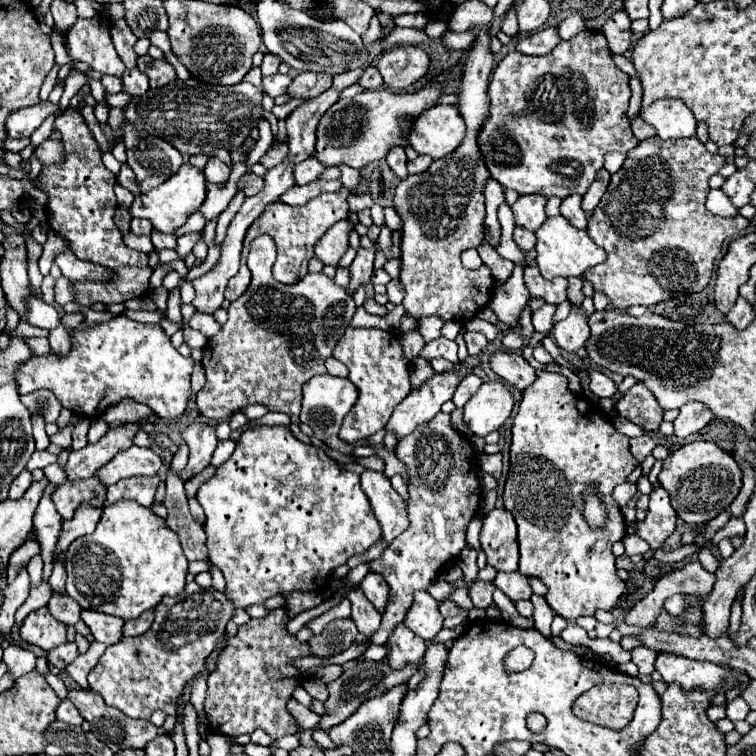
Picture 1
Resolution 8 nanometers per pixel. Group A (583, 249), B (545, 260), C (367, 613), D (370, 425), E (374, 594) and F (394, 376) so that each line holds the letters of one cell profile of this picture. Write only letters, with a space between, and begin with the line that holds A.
A B
C
D F
E

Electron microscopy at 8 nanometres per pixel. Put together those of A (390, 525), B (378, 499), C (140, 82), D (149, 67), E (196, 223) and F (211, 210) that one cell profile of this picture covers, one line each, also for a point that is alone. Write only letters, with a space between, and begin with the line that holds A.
A B
C
D
E
F

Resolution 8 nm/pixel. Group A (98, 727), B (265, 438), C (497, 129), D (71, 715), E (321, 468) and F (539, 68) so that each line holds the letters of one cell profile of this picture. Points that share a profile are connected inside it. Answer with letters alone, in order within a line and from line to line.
A
B E
C F
D

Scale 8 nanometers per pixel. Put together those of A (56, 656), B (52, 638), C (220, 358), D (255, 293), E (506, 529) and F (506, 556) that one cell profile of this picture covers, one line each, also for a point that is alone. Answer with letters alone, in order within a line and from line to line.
A
B
C D
E F

